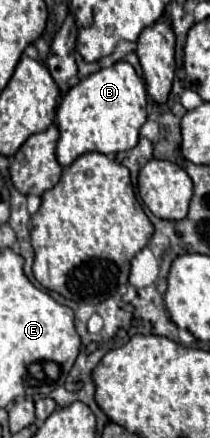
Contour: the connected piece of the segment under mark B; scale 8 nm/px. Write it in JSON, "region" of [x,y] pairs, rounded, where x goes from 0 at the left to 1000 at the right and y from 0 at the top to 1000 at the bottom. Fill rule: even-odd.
{"region":[[[600,137],[486,155],[381,183],[295,224],[286,251],[267,260],[286,297],[286,320],[267,338],[276,370],[295,379],[324,379],[410,347],[562,352],[638,338],[667,315],[667,292],[695,279],[695,237],[705,215],[686,183]]]}

